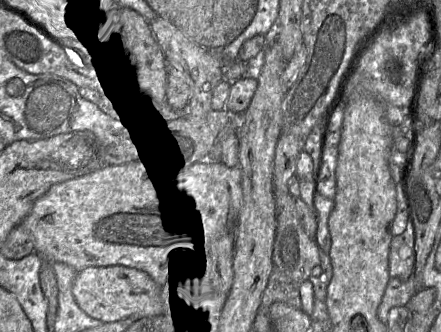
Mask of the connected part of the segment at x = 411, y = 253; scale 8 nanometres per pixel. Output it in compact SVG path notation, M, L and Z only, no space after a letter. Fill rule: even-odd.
M408 218L405 230L393 236L389 252L389 275L406 280L413 272L415 262L415 229L413 218Z

